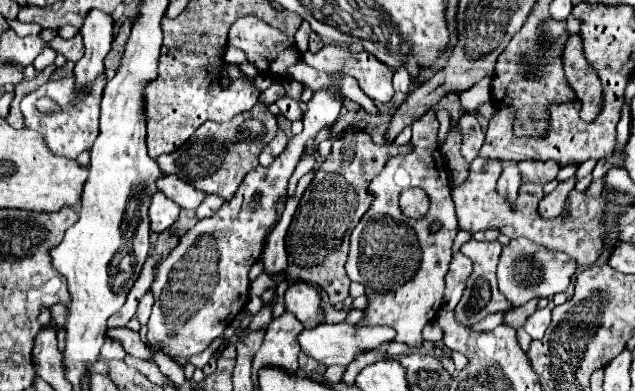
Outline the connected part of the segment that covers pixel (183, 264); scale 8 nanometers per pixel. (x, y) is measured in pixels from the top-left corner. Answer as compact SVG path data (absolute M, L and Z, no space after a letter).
M327 90L315 92L315 96L307 102L307 112L303 116L305 128L303 128L301 134L297 134L289 142L287 150L279 158L275 158L275 162L271 166L267 166L267 168L259 166L253 172L249 172L249 176L245 176L243 184L239 186L237 194L229 202L225 202L215 216L199 220L191 230L187 230L181 236L175 250L171 250L171 254L161 262L157 276L155 276L155 282L151 286L151 292L155 296L155 304L153 304L149 324L147 324L147 328L149 328L147 338L149 338L149 342L163 342L165 344L163 352L167 356L171 356L177 364L183 366L187 362L187 356L203 352L215 338L219 338L225 332L229 322L239 312L243 312L243 308L249 300L247 298L249 296L247 274L249 274L249 268L259 260L261 250L263 250L263 238L275 222L275 204L281 196L287 196L287 182L289 182L289 178L291 178L291 174L293 174L293 170L299 162L299 156L305 148L305 142L309 138L315 138L317 132L325 124L333 124L339 116L341 106L343 106L343 100L335 98L333 92L327 92Z

